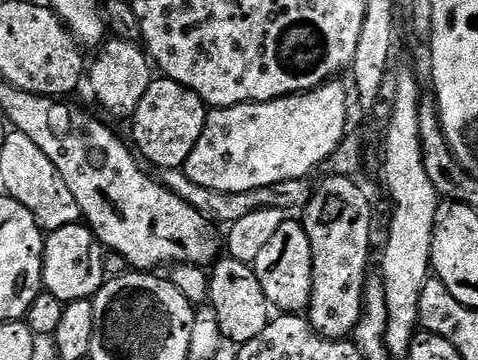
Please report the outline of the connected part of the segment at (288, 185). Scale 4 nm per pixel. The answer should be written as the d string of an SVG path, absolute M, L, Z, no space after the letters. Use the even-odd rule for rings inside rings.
M181 169L163 171L160 180L168 190L174 192L180 199L186 200L200 215L218 226L219 224L222 224L222 226L232 225L243 216L248 216L250 212L262 208L278 208L285 212L291 212L291 210L301 211L309 202L314 189L307 179L295 178L292 181L279 182L266 188L251 189L250 192L216 192L214 189L204 188L202 185L196 184Z

